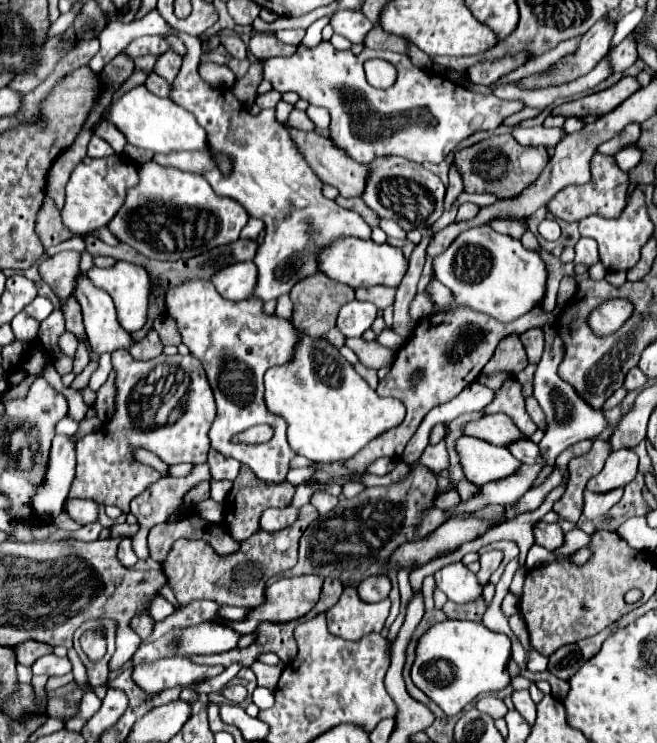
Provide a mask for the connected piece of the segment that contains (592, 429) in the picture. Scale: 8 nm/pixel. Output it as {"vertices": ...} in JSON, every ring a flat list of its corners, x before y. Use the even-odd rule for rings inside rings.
{"vertices":[[550,321,548,325,544,325,544,333,546,333,546,349,542,355,540,365,536,367,536,375,534,375,534,397,540,403,544,415,546,415,546,435,540,441,540,449,546,457,546,465,554,465,556,457,570,445,582,441,582,439,592,439,596,435,600,435,606,427,608,421,604,417,604,413,600,409,590,407,578,393,576,389,562,381,556,373,558,363,562,361,562,341,556,337,556,327,554,321]]}

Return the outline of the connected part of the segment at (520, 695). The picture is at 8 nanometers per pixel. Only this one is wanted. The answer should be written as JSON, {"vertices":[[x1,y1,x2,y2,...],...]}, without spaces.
{"vertices":[[514,691,514,693,512,693,512,703,514,703,514,709,528,721,528,725,534,725,536,705,534,705,534,701,530,699,528,691]]}

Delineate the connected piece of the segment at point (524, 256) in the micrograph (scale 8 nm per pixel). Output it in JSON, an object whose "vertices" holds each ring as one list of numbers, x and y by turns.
{"vertices":[[480,225,464,231,452,247,434,259,434,273,440,283,452,289,456,301,442,311,452,311,468,305,488,313,502,323,510,323,528,313,546,295,548,271,538,253,528,251,520,239,496,233,490,225]]}

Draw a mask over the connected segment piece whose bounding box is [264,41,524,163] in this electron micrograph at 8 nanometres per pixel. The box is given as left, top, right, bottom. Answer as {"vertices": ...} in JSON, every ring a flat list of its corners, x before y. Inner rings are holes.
{"vertices":[[322,41,314,49,306,49,298,45,298,51,292,57,272,57,264,61,264,79,272,81,272,87,280,93,296,91,300,99,306,99,310,105,326,107,330,111,330,125,328,125,330,141,356,163,368,163,372,161,372,157,380,157,380,155,400,155,416,163,442,163,446,155,452,149,456,149,466,137,478,131,492,131,500,127,508,115,524,107,524,103,520,101,504,101,498,99,496,95,470,93,468,89,452,83,444,75,416,69,404,53,364,49,360,55,354,55,352,51,334,49,330,41],[372,57,384,59,396,67,398,77,392,87,378,89,368,83,362,65,364,59,372,59]]}

